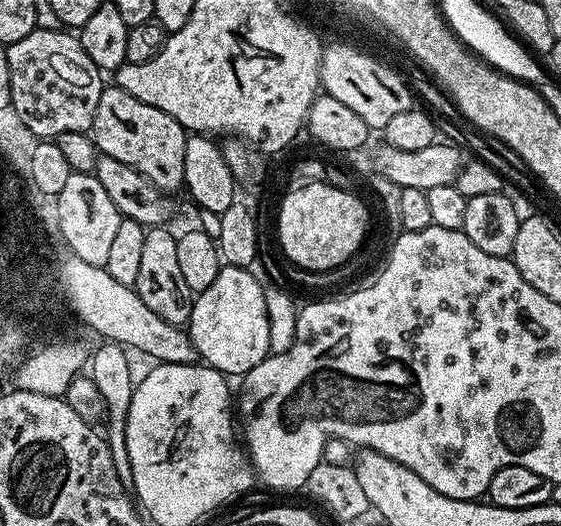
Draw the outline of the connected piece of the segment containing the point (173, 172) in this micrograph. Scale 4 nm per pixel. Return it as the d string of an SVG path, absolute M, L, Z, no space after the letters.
M107 86L101 94L101 102L97 102L97 114L91 123L90 135L102 155L117 158L117 162L125 162L125 166L133 166L133 170L149 178L149 182L153 182L153 186L157 186L160 192L172 194L171 192L184 187L185 146L189 133L176 120L169 118L165 110L157 110L157 106L149 106L146 102L140 102L138 98L133 98L133 94L125 94L125 90Z

